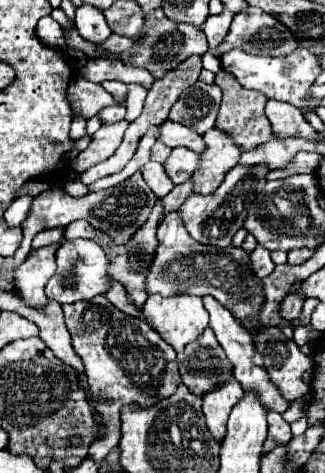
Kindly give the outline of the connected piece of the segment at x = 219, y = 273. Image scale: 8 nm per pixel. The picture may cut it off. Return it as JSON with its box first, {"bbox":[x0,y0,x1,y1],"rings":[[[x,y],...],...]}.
{"bbox":[147,212,265,320],"rings":[[[167,212],[165,218],[161,220],[159,224],[159,230],[157,230],[157,238],[159,238],[159,248],[155,252],[155,260],[153,260],[153,266],[149,270],[149,276],[147,276],[147,292],[149,294],[155,294],[159,292],[161,296],[171,296],[171,294],[199,294],[199,296],[205,296],[205,294],[211,294],[215,300],[219,300],[221,306],[225,306],[237,320],[243,320],[243,318],[255,318],[259,316],[261,312],[261,306],[265,302],[265,292],[263,292],[263,280],[255,276],[255,272],[251,270],[251,260],[249,260],[249,252],[245,252],[241,246],[237,248],[211,248],[207,244],[199,244],[195,242],[189,232],[185,230],[183,222],[181,222],[181,216],[179,212]]]}

